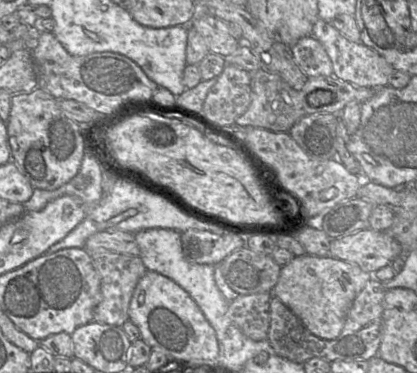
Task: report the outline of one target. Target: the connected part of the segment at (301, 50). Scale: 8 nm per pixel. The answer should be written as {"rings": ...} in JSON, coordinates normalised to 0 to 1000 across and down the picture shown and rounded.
{"rings":[[[736,97],[698,126],[698,145],[719,185],[739,204],[796,204],[796,166],[775,121],[753,99]]]}

